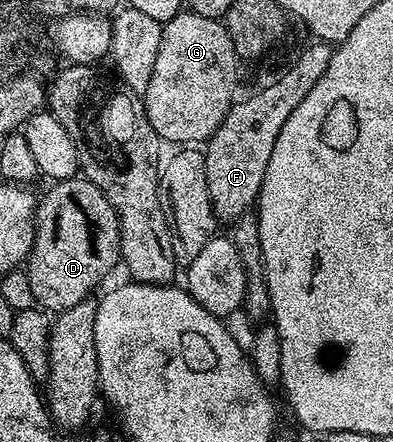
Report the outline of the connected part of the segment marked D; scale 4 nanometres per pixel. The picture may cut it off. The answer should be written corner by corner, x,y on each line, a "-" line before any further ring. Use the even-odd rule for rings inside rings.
84,178
59,180
53,189
38,199
33,218
33,248
29,252
27,271
31,278
31,290
35,294
36,307
60,314
71,306
79,306
90,299
93,287
118,263
120,250
120,221
104,191

